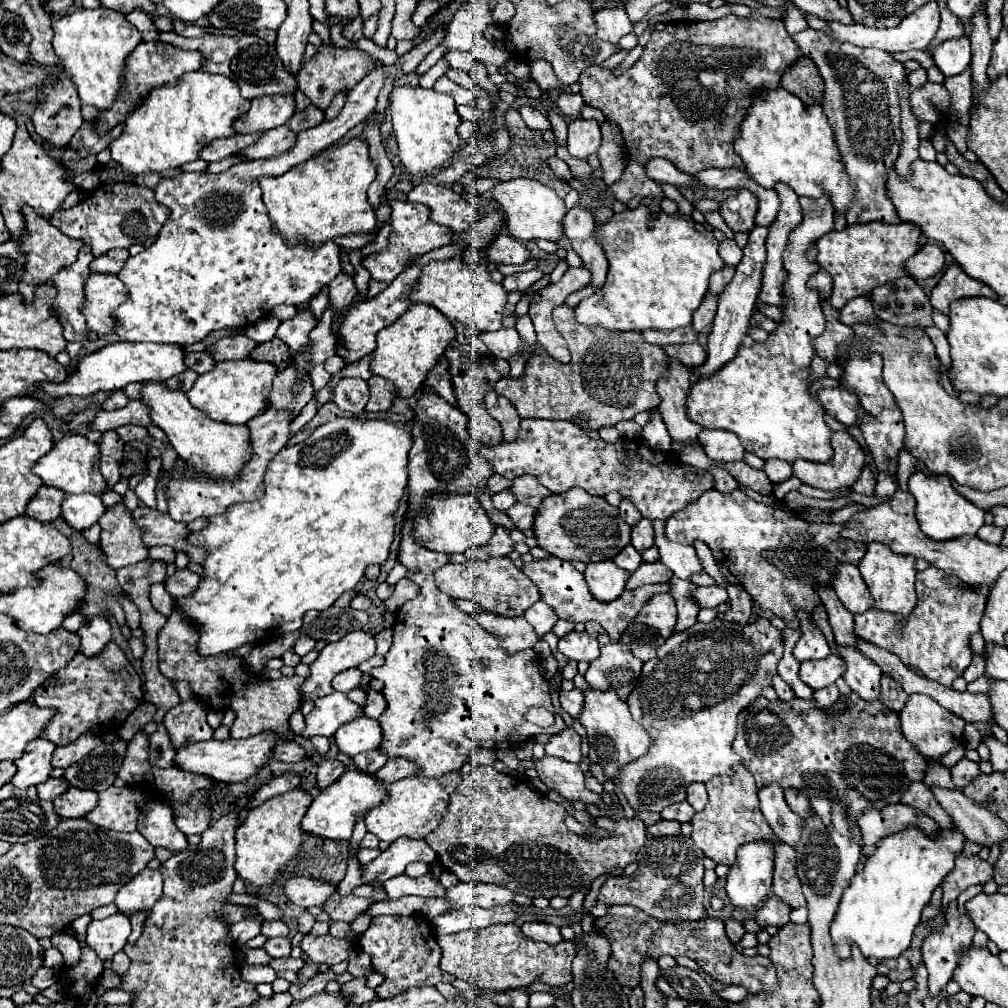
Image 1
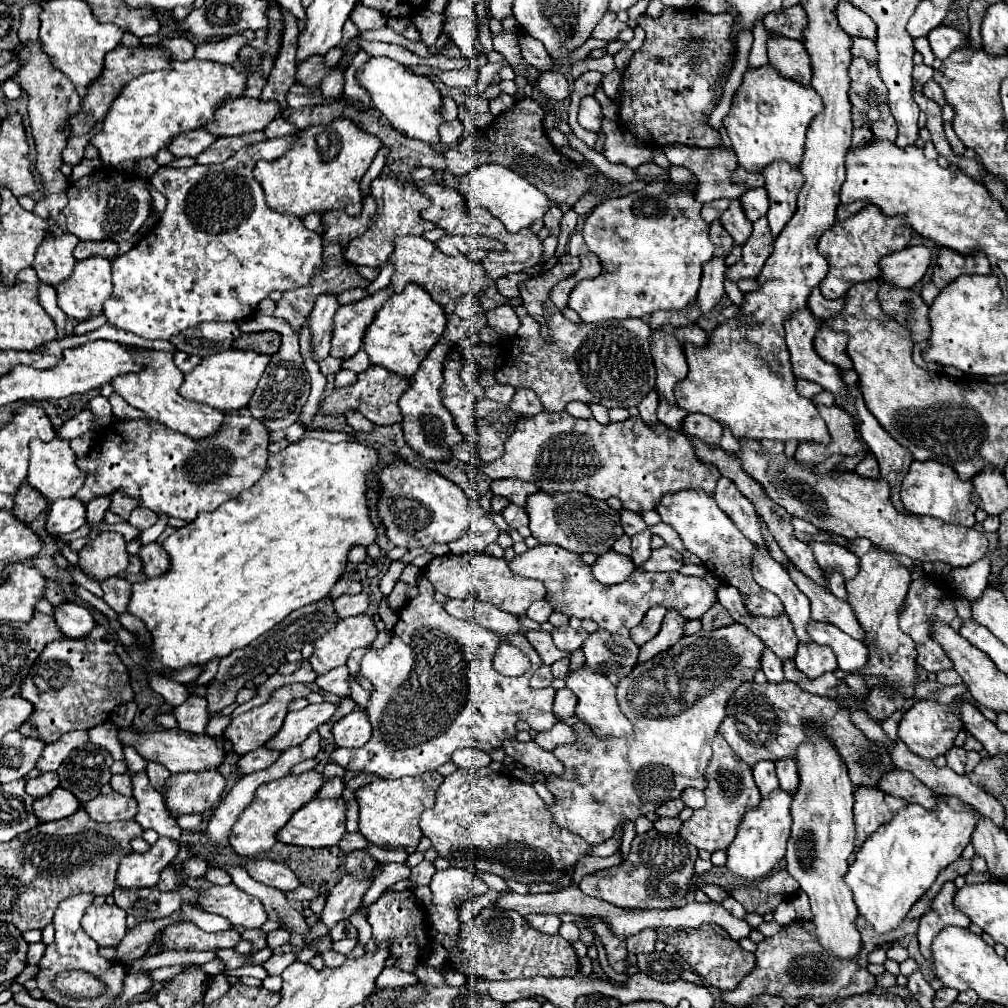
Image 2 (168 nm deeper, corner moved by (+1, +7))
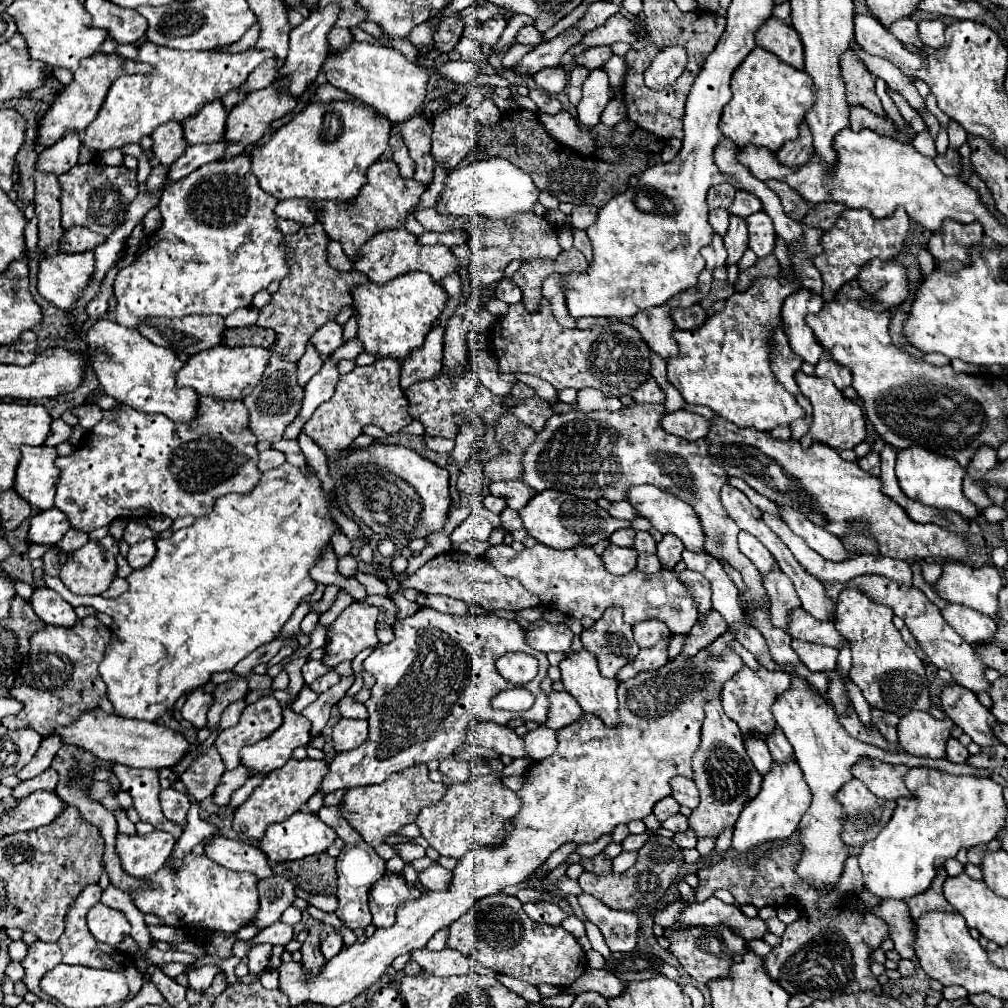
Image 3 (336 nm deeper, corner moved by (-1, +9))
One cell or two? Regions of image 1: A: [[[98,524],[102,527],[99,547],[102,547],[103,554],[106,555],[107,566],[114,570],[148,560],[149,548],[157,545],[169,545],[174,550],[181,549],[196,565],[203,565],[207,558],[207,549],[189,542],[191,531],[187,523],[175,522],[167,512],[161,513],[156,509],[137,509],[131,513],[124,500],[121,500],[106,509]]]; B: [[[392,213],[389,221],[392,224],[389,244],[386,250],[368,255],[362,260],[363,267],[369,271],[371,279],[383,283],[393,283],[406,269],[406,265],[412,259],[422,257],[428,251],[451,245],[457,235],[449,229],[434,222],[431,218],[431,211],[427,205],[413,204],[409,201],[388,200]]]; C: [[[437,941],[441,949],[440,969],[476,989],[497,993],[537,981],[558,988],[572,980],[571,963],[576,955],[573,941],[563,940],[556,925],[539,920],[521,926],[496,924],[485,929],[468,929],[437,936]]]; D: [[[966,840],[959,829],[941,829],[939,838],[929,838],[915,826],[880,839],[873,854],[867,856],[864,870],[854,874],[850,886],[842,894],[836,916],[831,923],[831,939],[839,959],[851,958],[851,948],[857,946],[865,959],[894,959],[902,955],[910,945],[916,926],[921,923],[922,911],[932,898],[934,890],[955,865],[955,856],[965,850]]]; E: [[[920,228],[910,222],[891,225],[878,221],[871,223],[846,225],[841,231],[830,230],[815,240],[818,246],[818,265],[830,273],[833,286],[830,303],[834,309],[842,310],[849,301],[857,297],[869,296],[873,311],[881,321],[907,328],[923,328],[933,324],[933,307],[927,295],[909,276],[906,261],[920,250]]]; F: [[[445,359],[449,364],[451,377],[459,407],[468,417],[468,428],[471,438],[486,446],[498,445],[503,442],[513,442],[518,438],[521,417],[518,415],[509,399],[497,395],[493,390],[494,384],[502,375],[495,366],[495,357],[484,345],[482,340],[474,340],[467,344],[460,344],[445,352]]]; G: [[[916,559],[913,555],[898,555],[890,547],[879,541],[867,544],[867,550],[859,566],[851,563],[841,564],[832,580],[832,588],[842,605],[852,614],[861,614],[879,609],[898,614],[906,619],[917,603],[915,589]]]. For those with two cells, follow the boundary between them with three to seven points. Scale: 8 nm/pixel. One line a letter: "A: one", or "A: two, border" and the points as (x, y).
A: two, border (132, 513), (131, 517), (143, 530), (141, 539), (149, 547)
B: one
C: two, border (521, 926), (521, 932), (534, 940), (542, 940), (549, 943), (557, 943), (563, 940)
D: one
E: two, border (908, 276), (889, 280), (877, 286), (869, 295)
F: two, border (493, 390), (483, 398), (483, 405), (499, 424), (503, 441)
G: two, border (859, 566), (858, 569), (861, 577), (873, 598), (873, 608)

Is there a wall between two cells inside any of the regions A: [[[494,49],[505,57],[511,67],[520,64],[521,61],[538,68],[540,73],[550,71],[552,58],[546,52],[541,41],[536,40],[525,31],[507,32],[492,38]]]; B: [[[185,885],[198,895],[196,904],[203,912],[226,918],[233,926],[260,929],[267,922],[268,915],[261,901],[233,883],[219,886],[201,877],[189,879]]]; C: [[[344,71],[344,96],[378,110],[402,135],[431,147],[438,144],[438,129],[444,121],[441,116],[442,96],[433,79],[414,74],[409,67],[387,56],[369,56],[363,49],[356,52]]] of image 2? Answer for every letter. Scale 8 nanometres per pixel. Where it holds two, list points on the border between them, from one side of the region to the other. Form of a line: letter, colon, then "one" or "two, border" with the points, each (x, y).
A: two, border (518, 33), (519, 53), (523, 60)
B: one
C: two, border (370, 56), (356, 70), (355, 76), (356, 81), (368, 94), (372, 105)

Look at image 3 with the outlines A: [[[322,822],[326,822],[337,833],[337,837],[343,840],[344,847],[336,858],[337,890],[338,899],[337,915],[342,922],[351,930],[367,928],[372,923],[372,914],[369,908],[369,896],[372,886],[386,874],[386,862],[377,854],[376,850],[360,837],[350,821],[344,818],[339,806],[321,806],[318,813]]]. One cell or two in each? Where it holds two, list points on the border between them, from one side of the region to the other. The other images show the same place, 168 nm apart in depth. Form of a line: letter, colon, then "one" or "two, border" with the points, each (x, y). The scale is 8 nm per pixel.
A: one

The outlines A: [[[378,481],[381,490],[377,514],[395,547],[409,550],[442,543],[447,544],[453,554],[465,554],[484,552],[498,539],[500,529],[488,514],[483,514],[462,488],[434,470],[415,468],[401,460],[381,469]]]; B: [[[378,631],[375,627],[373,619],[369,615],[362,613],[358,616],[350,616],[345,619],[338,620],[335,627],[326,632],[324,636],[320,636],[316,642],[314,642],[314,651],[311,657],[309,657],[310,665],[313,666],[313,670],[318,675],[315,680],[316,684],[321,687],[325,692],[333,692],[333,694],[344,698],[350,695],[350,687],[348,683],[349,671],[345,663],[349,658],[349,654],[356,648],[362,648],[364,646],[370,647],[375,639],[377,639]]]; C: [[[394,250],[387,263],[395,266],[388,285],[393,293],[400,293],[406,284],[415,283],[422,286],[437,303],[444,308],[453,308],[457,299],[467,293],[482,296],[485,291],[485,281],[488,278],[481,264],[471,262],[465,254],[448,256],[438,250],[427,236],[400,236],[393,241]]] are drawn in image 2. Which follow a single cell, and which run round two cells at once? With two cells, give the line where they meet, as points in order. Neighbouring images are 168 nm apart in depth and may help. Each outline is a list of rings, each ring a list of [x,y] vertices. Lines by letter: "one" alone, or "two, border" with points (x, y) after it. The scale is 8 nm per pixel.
A: two, border (482, 513), (468, 526), (462, 535), (447, 544)
B: two, border (344, 665), (338, 665), (318, 675)
C: one

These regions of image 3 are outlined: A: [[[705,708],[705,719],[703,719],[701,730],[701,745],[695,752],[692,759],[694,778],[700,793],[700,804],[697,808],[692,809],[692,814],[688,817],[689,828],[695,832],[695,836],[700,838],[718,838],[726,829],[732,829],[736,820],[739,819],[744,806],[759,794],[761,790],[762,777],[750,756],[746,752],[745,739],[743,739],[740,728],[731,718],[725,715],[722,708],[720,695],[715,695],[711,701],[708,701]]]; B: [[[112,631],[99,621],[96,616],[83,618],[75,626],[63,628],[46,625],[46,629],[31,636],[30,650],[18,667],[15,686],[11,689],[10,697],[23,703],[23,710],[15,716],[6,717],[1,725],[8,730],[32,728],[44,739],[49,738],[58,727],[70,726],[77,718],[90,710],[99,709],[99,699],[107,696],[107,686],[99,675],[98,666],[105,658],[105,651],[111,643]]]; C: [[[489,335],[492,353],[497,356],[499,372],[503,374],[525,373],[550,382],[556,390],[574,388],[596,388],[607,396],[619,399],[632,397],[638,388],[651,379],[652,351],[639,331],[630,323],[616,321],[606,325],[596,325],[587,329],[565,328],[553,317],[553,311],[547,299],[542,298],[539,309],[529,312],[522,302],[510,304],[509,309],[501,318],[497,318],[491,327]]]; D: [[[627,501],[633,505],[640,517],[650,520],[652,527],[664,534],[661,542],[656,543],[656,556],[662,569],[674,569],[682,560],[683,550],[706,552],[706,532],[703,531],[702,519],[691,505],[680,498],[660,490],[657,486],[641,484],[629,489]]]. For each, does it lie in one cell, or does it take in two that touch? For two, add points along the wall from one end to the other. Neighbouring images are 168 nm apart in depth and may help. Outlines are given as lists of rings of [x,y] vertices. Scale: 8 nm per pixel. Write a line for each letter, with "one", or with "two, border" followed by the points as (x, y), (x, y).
A: one
B: one
C: one
D: two, border (664, 535), (673, 533), (685, 548)

